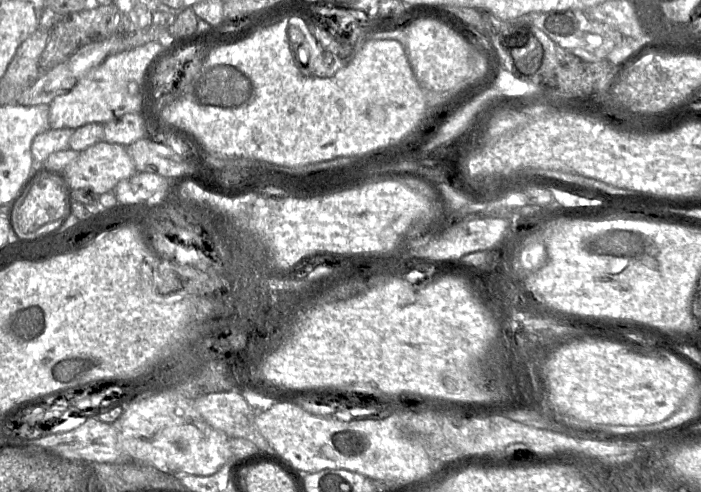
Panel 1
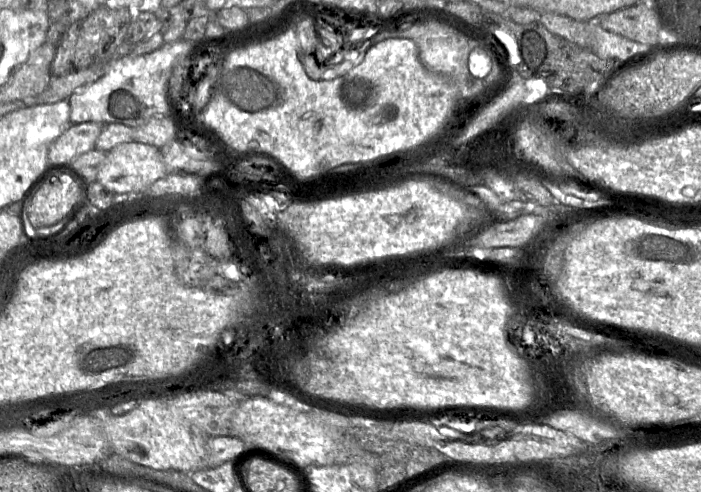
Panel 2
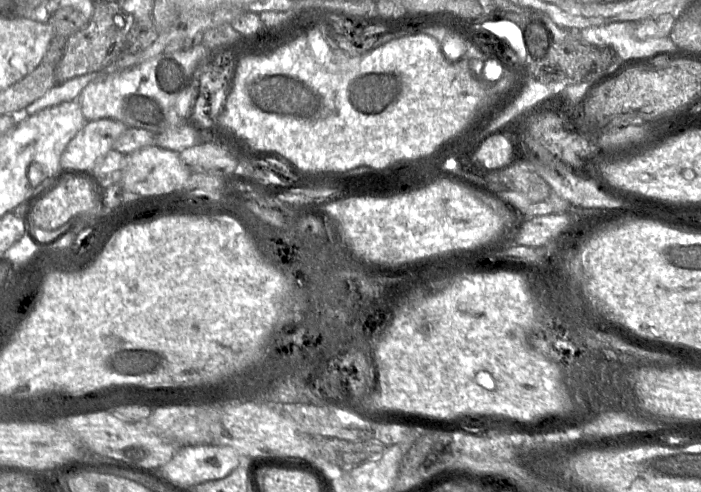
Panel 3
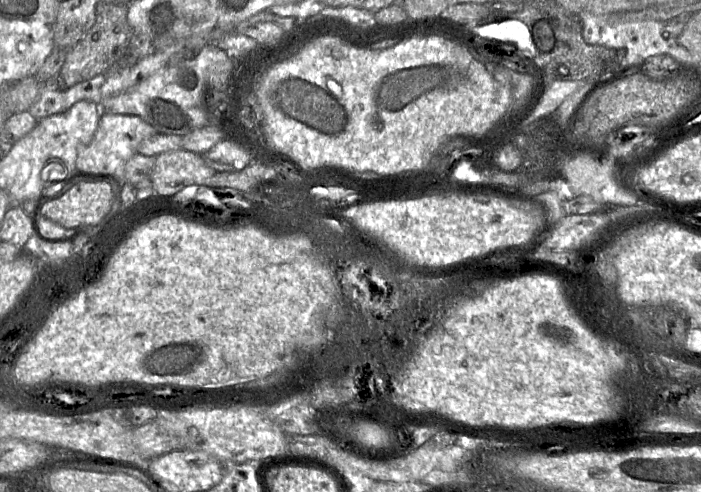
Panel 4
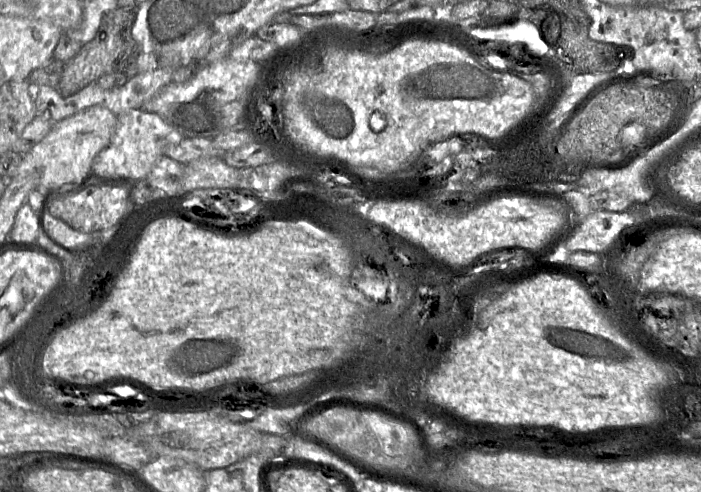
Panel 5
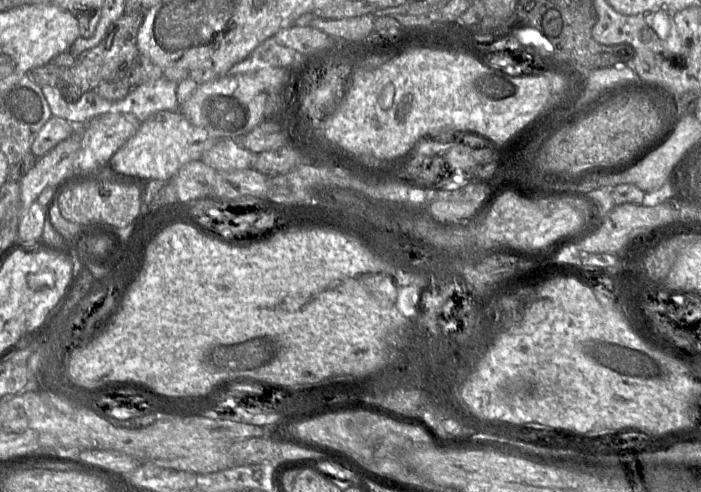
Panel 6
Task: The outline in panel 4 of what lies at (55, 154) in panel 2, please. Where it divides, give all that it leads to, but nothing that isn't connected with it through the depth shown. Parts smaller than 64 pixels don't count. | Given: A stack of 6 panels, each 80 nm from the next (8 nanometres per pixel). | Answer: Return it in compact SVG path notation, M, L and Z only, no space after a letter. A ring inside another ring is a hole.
M102 113L92 141L77 155L76 168L91 174L122 177L126 163L137 153L140 143L157 133L138 116Z

